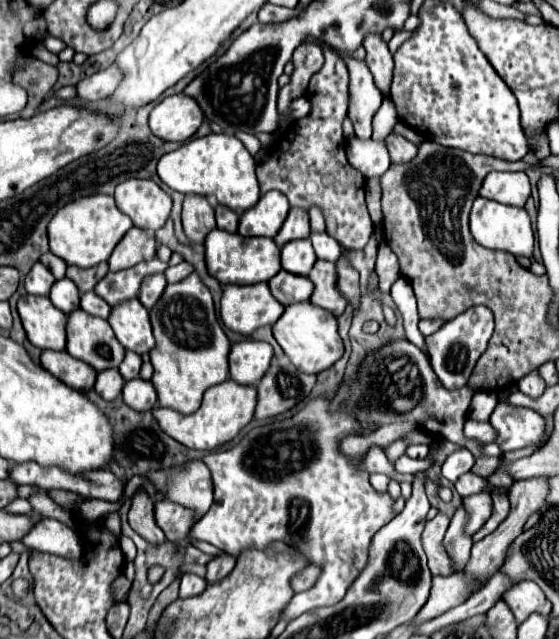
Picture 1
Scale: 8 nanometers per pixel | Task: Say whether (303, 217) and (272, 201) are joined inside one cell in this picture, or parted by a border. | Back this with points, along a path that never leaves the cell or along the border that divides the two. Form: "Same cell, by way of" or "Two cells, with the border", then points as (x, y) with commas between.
Two cells, with the border (274, 239), (274, 237), (277, 235), (277, 232), (279, 232), (279, 230), (281, 229), (281, 226), (283, 226), (283, 224), (285, 223), (290, 207)

